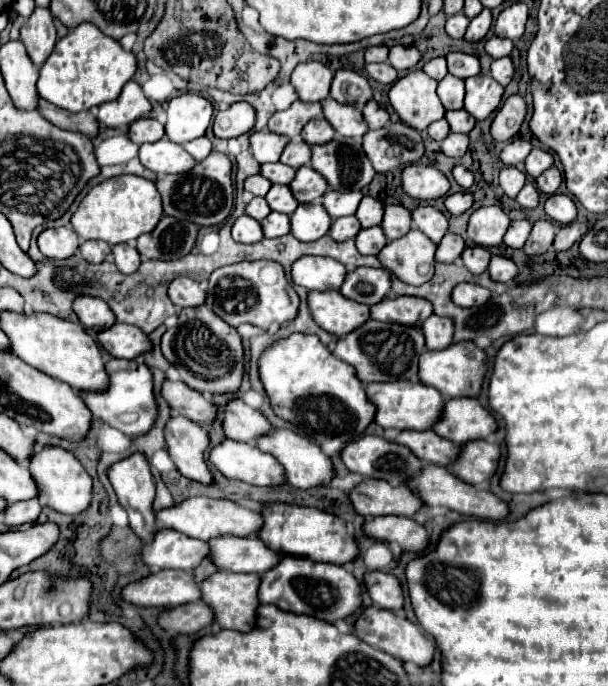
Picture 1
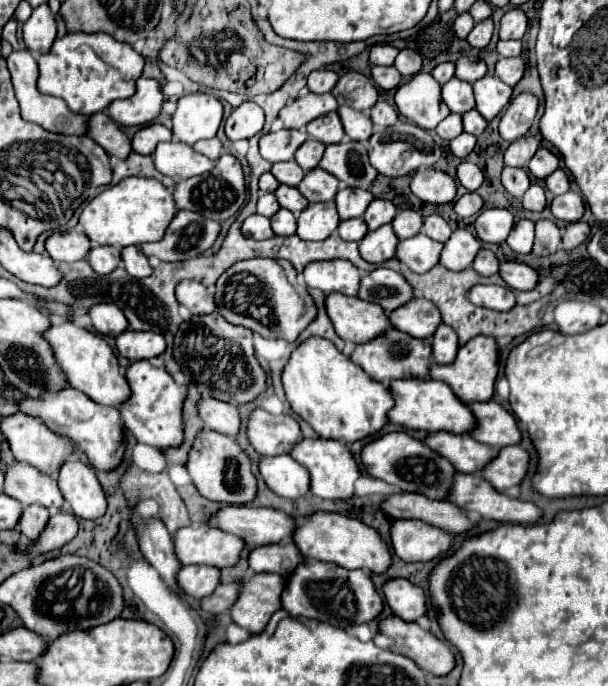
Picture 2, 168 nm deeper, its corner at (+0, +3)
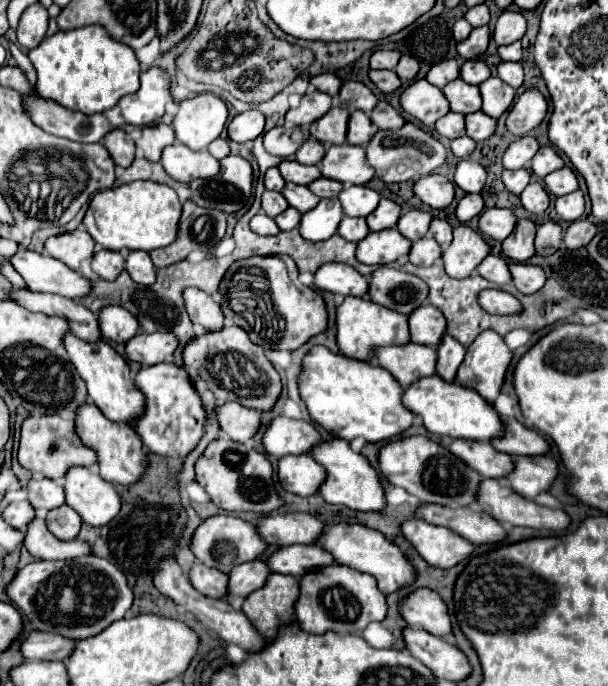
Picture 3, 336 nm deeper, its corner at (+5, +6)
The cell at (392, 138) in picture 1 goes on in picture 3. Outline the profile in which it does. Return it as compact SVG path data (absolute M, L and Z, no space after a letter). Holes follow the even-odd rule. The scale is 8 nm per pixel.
M408 122L398 130L380 130L366 148L368 164L376 170L376 176L384 182L418 180L432 174L446 160L446 148L430 132L424 132L416 124Z

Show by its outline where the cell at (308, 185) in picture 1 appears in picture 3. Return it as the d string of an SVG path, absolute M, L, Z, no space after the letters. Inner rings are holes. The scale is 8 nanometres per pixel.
M318 178L308 188L320 198L336 198L342 192L342 184L338 180L330 180L330 178Z

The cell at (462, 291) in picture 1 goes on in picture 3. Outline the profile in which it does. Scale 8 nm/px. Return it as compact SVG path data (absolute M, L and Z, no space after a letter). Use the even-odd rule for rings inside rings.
M484 290L480 294L480 304L486 312L498 314L498 316L520 314L522 312L520 300L516 300L512 294L502 292L502 290Z

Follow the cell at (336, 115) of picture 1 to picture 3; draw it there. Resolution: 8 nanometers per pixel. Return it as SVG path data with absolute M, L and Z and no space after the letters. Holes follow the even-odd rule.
M354 110L350 114L350 124L348 124L348 144L354 146L366 146L372 136L378 132L378 128L374 126L374 122L370 120L368 114Z

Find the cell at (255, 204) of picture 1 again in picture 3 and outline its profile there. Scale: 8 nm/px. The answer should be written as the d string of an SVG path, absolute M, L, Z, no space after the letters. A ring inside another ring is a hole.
M264 192L262 194L262 210L266 216L270 218L276 218L278 214L282 214L284 210L288 208L288 202L286 198L282 196L282 192Z

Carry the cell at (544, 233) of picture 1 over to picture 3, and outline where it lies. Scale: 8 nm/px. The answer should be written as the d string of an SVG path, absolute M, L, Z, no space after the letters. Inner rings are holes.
M548 220L540 224L538 234L536 234L536 252L542 256L554 254L562 246L562 236L564 236L564 230L558 222Z

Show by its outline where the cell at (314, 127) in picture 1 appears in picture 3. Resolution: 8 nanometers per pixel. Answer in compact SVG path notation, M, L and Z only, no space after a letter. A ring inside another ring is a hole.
M332 108L330 112L326 112L326 116L316 120L314 124L310 124L310 132L324 146L344 144L346 130L348 130L348 118L350 118L348 108L340 108L340 110Z

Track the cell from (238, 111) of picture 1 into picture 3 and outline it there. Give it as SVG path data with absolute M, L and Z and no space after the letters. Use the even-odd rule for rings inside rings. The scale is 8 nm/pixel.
M248 110L248 112L242 112L238 114L230 126L228 126L228 136L230 140L234 142L250 142L254 138L258 138L262 132L264 132L264 114L258 112L258 110Z

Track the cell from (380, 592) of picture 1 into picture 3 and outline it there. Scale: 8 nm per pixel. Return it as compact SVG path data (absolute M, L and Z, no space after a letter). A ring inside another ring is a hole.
M418 588L406 600L402 600L400 614L412 628L422 628L434 636L452 636L448 606L428 588Z

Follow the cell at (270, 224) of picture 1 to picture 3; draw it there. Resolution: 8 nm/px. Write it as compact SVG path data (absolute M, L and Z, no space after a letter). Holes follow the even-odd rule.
M288 208L286 212L282 212L282 216L276 216L274 220L280 226L280 230L292 230L292 228L298 228L300 218L302 214L296 208Z

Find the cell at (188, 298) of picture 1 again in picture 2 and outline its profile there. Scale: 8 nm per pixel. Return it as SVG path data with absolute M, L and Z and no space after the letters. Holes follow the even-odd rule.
M185 279L177 285L175 289L175 295L177 295L177 301L181 305L185 305L191 313L213 313L215 311L215 301L213 301L213 295L207 293L207 287L201 285L199 281L191 281L191 279Z

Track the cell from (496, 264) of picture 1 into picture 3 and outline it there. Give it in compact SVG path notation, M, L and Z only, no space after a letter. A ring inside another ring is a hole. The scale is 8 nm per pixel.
M510 264L510 272L514 278L514 286L522 292L522 294L534 294L538 292L544 282L546 282L546 272L540 266L532 266L532 264Z

